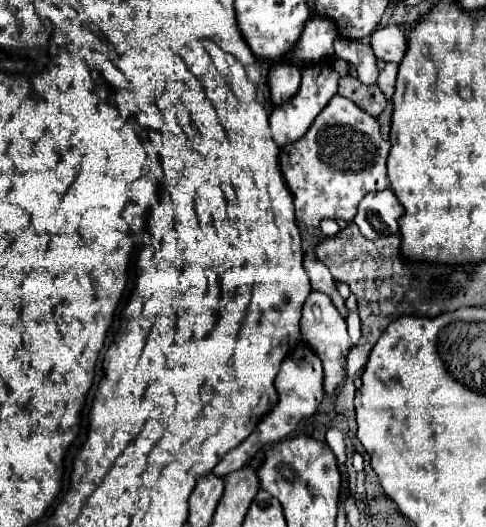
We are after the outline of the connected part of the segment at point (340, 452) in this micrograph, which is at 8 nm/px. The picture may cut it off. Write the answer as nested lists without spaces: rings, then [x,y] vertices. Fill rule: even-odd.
[[[328,428],[326,430],[326,444],[330,446],[330,450],[336,454],[338,460],[338,468],[340,472],[348,472],[348,456],[346,456],[346,448],[344,448],[344,434],[340,428]]]

